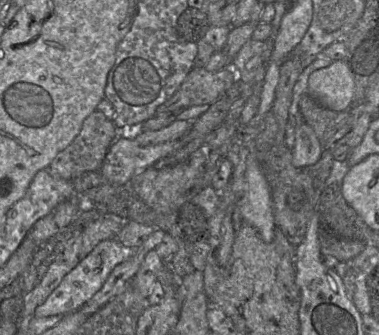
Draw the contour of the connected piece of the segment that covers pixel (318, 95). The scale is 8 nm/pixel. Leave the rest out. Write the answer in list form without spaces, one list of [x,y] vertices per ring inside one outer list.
[[[344,60],[333,62],[310,75],[308,94],[330,110],[349,110],[354,92],[355,82]]]

